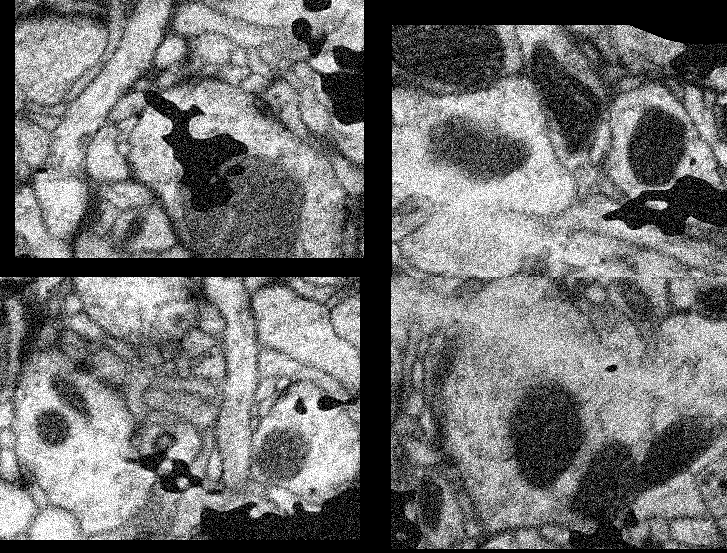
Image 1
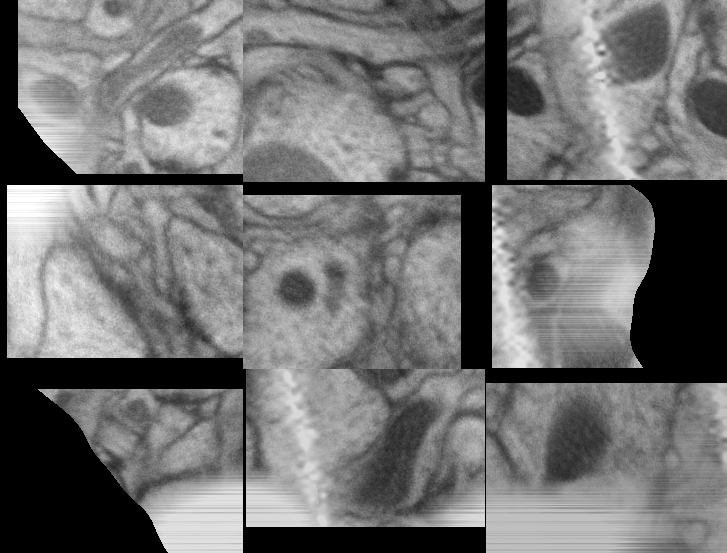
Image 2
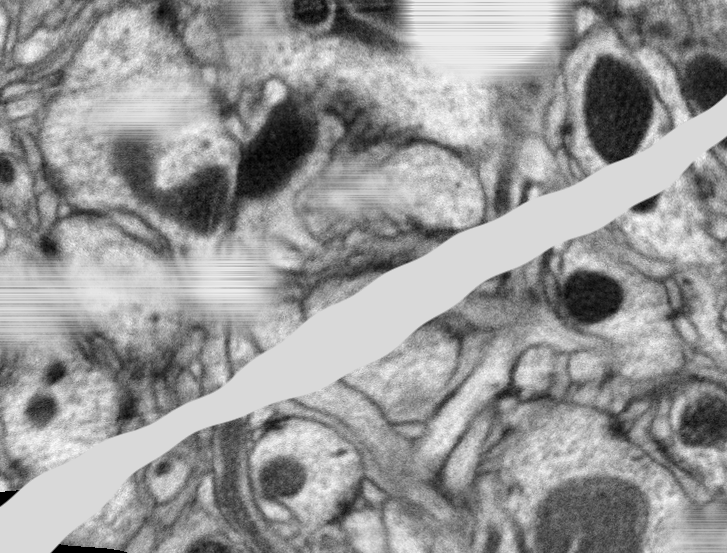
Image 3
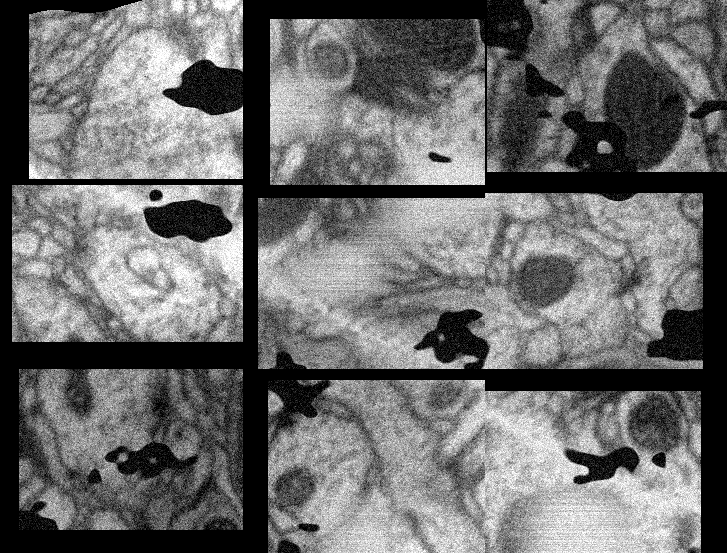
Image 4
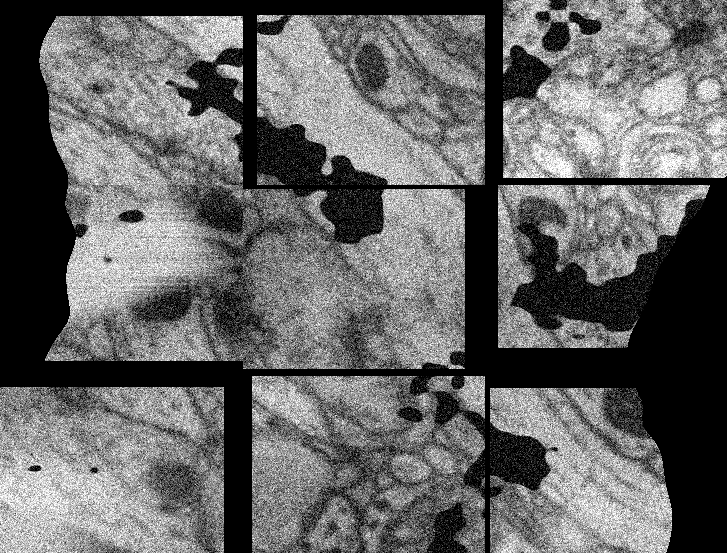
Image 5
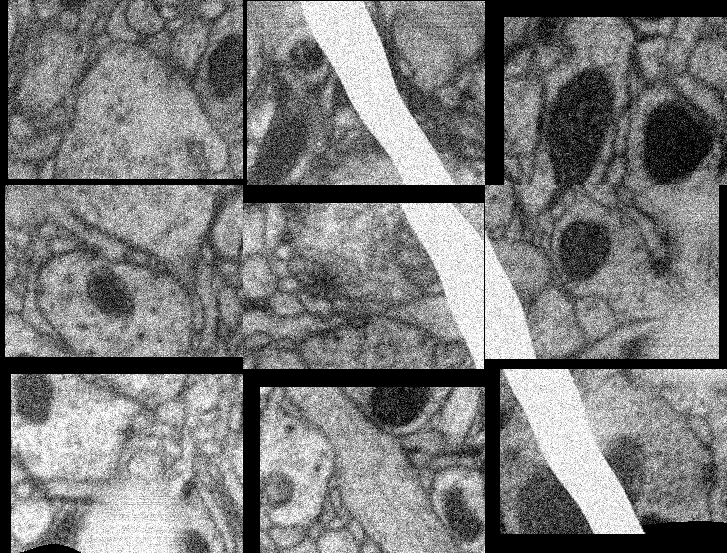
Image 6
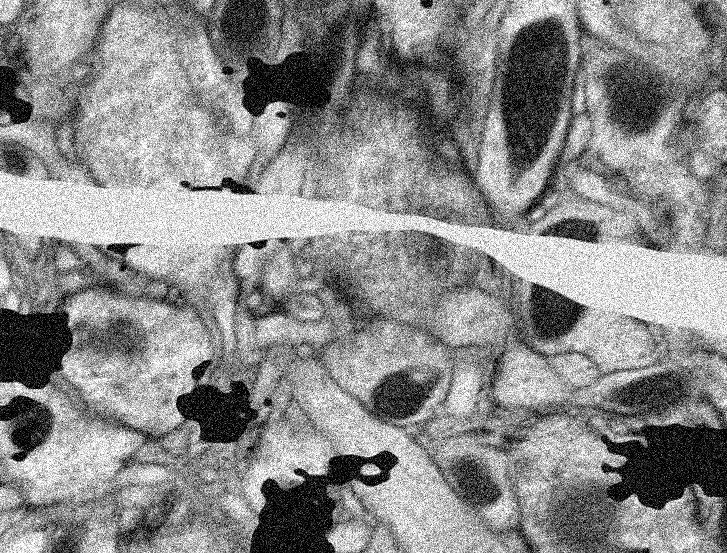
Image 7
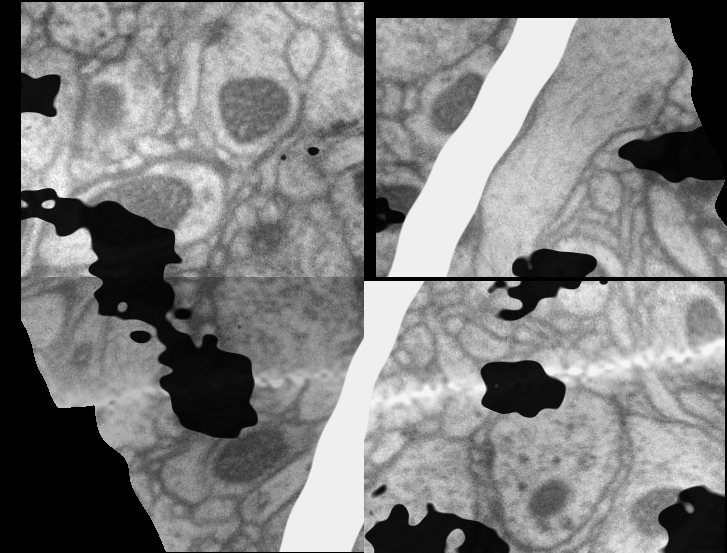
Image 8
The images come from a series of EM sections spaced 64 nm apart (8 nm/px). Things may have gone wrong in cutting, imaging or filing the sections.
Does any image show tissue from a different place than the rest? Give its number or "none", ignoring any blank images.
5

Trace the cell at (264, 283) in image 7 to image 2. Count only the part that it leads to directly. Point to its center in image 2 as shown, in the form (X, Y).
(77, 193)

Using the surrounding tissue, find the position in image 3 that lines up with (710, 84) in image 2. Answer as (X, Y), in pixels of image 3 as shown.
(690, 67)

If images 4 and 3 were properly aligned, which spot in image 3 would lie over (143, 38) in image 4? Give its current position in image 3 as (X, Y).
(123, 18)

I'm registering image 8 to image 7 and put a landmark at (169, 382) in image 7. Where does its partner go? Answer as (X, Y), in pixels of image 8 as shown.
(564, 421)

